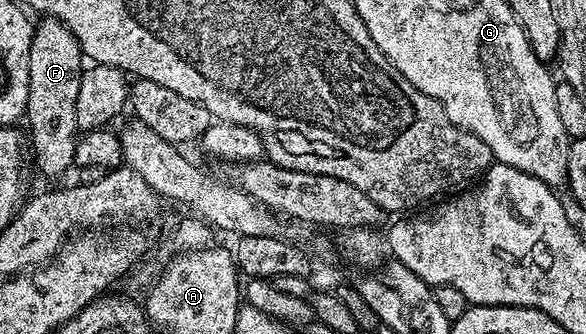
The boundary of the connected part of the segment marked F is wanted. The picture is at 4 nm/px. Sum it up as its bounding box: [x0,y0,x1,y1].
[24,16,83,177]

